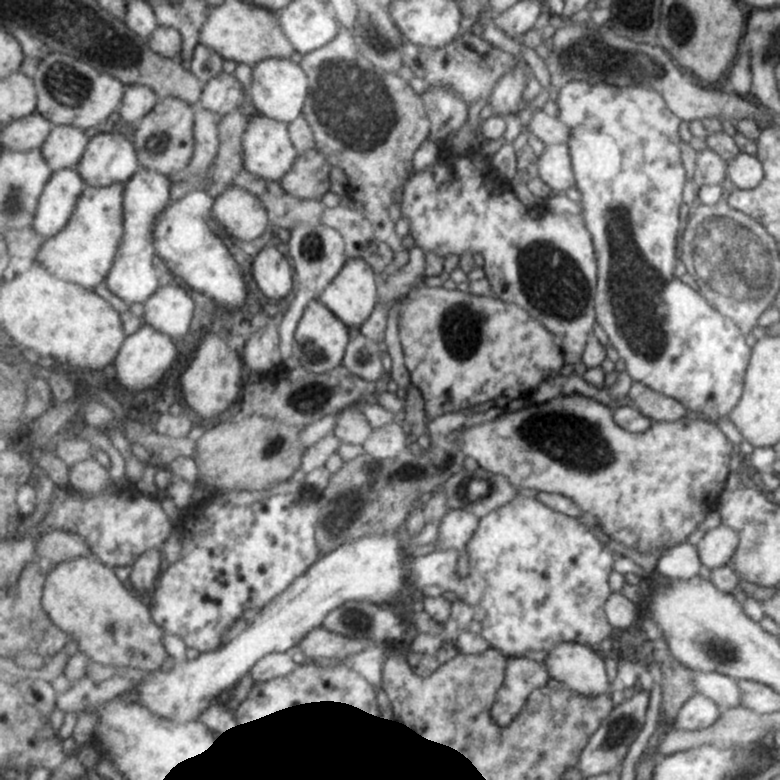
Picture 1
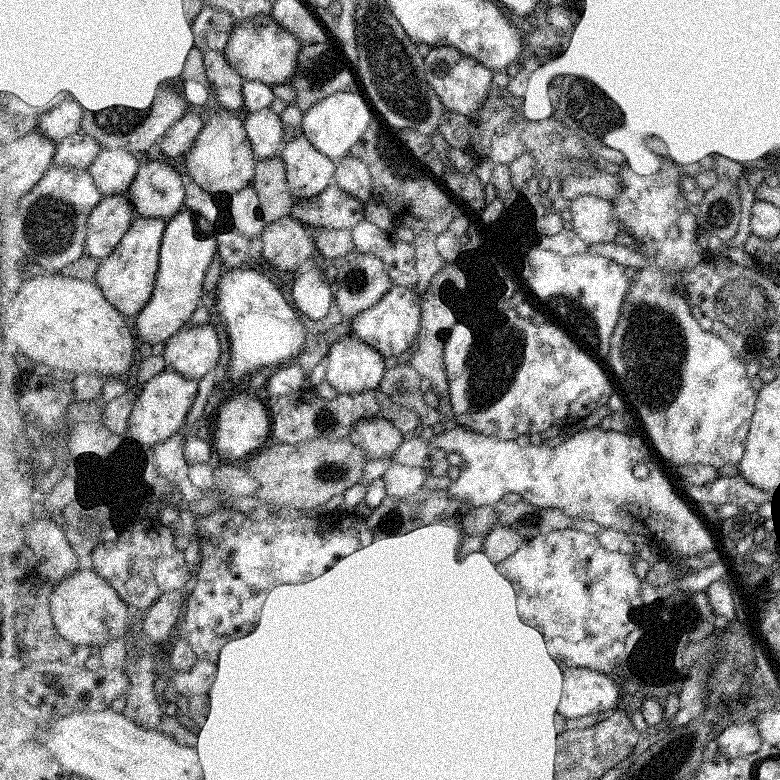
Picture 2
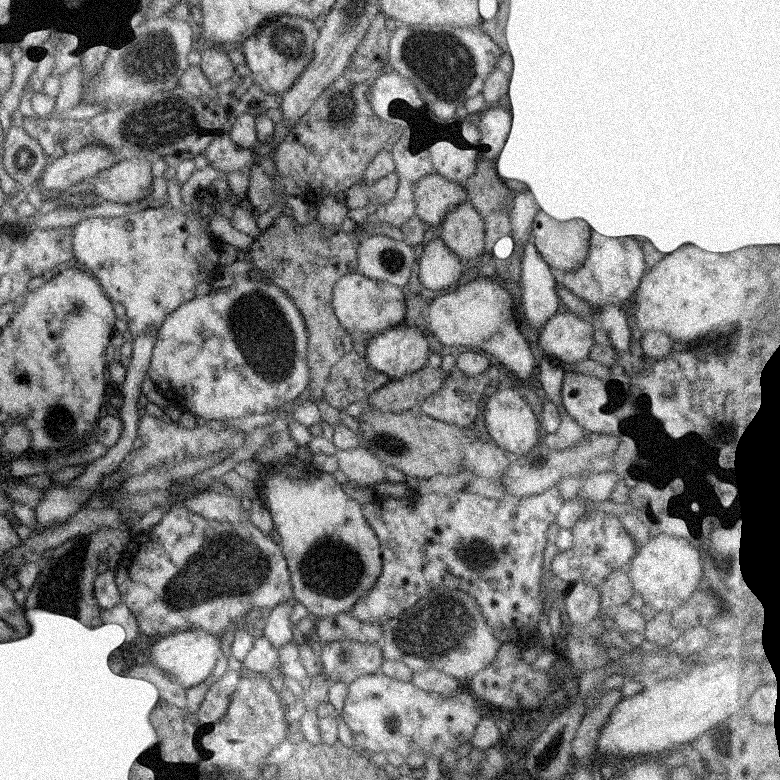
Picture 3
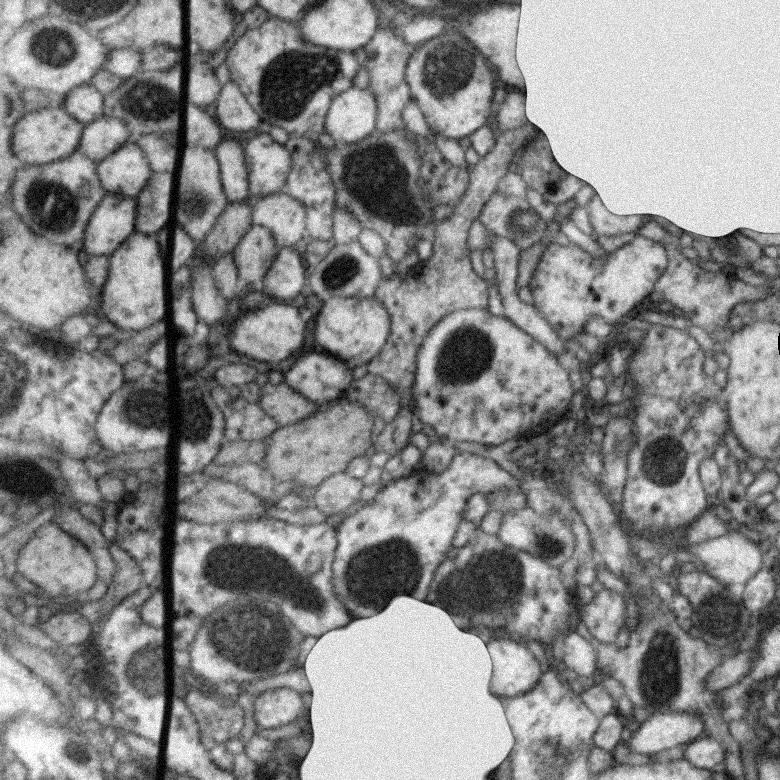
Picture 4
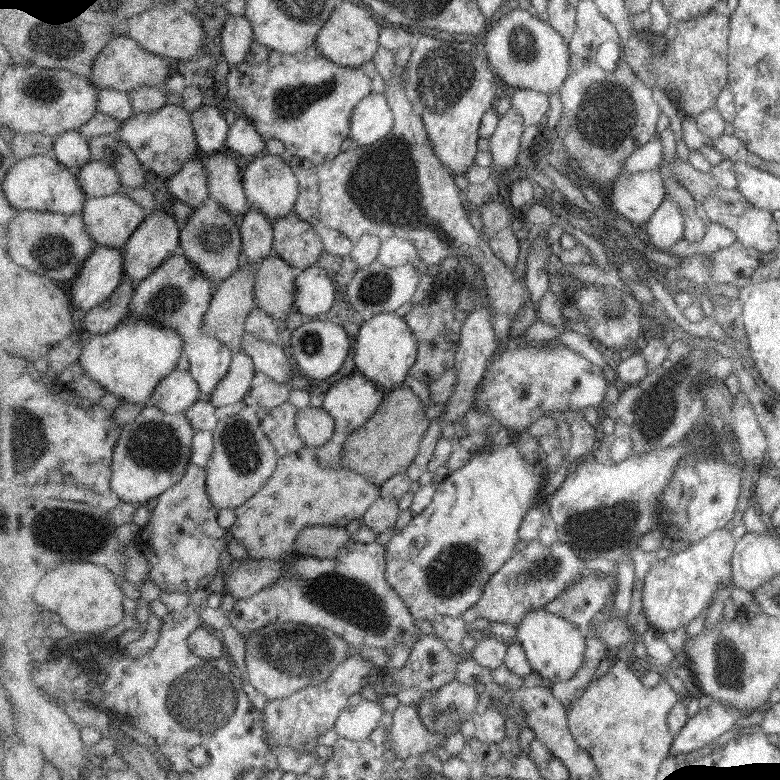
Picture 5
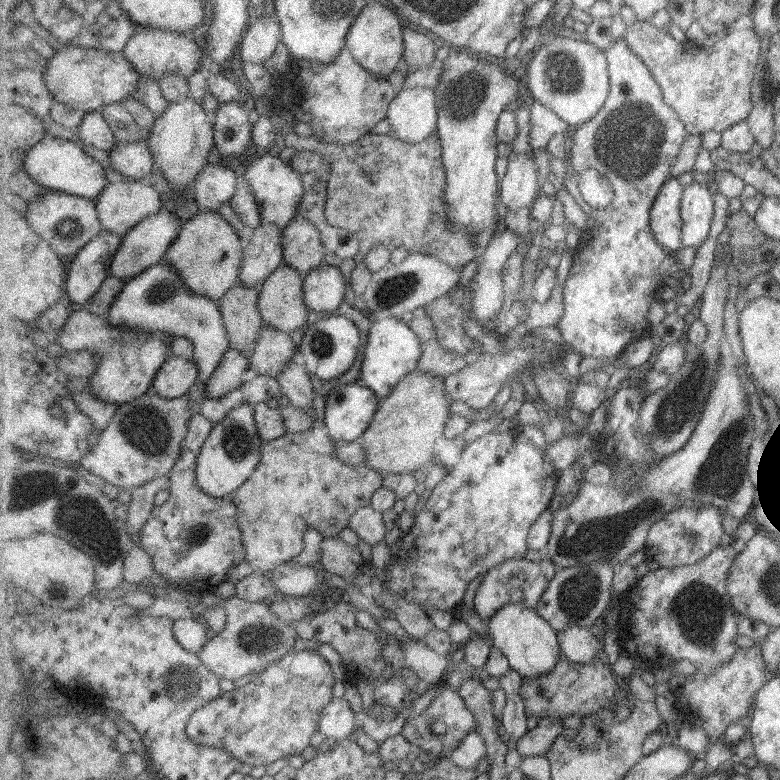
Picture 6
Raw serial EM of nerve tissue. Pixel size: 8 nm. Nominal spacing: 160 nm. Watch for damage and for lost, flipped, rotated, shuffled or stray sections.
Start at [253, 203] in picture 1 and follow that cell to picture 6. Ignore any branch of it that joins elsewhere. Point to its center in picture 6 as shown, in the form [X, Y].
[282, 300]

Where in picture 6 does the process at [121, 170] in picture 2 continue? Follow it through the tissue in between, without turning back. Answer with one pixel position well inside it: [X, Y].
[123, 205]

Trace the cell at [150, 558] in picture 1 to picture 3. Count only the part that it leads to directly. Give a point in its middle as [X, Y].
[581, 603]

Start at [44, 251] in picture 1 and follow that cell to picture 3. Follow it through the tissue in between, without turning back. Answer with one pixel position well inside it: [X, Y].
[611, 270]

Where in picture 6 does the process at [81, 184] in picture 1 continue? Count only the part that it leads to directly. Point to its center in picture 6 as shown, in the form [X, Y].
[92, 266]

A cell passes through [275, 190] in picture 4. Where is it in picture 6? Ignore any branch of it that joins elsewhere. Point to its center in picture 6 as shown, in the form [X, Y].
[279, 188]

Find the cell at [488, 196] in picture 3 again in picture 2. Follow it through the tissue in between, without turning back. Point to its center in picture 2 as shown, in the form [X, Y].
[278, 201]

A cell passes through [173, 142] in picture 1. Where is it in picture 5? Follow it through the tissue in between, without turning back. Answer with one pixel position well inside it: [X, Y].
[212, 237]

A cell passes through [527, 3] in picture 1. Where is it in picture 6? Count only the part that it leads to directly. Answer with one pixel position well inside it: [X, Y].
[520, 189]

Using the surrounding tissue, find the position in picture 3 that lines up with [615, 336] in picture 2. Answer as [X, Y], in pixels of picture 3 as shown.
[118, 294]

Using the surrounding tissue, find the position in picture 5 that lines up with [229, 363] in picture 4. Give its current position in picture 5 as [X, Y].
[266, 387]

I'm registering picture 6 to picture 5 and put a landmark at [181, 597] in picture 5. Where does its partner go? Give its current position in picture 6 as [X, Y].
[166, 580]

